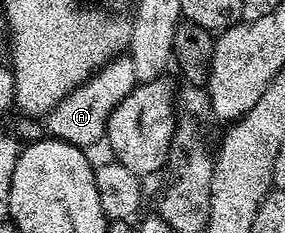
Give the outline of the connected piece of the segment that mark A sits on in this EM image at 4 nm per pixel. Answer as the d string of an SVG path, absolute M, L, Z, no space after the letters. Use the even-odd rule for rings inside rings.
M128 55L113 58L108 64L103 65L80 87L73 89L64 100L47 114L49 133L57 140L70 142L78 148L91 148L105 140L107 121L112 111L131 94L138 82L135 79L133 64Z

